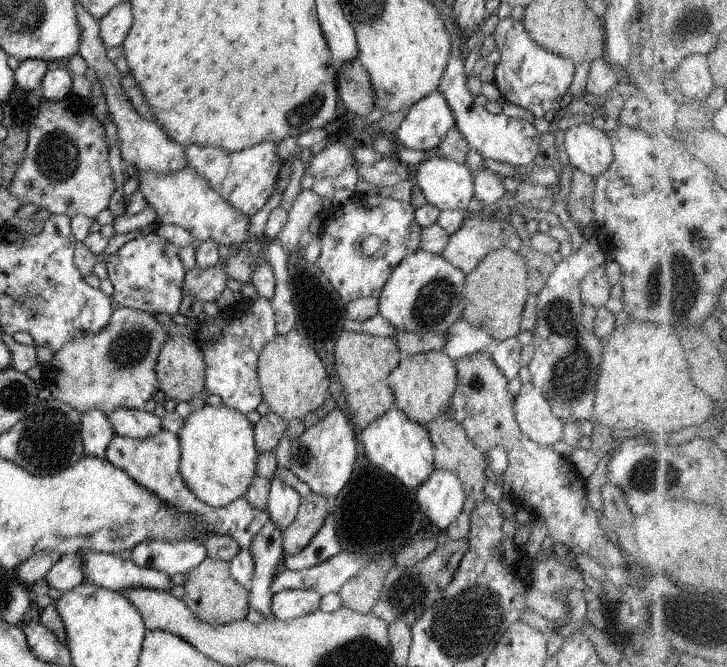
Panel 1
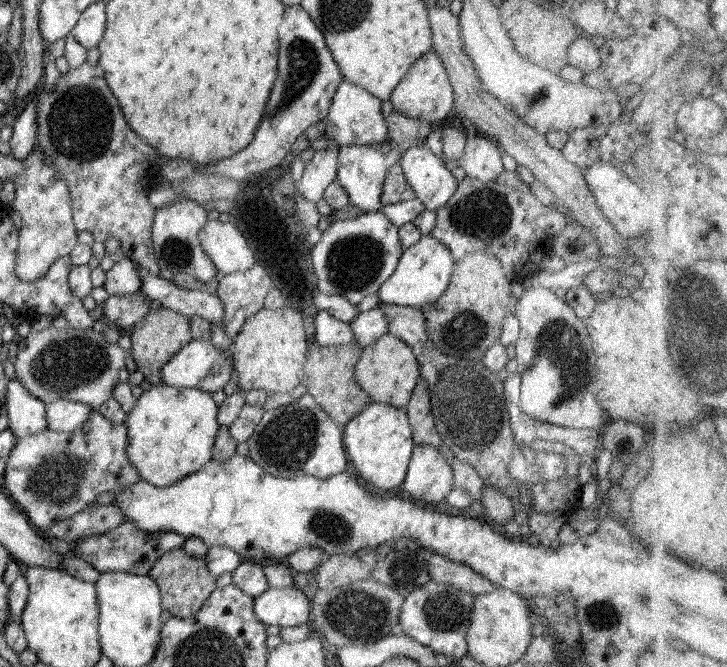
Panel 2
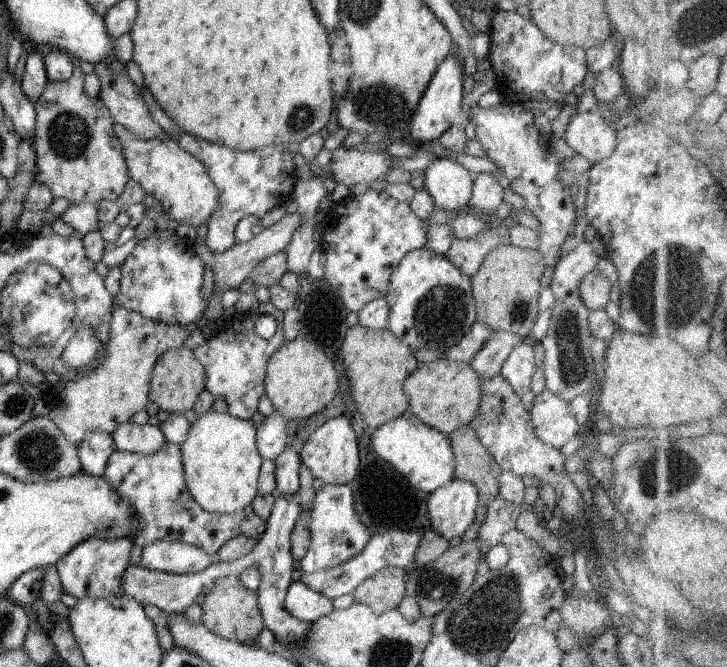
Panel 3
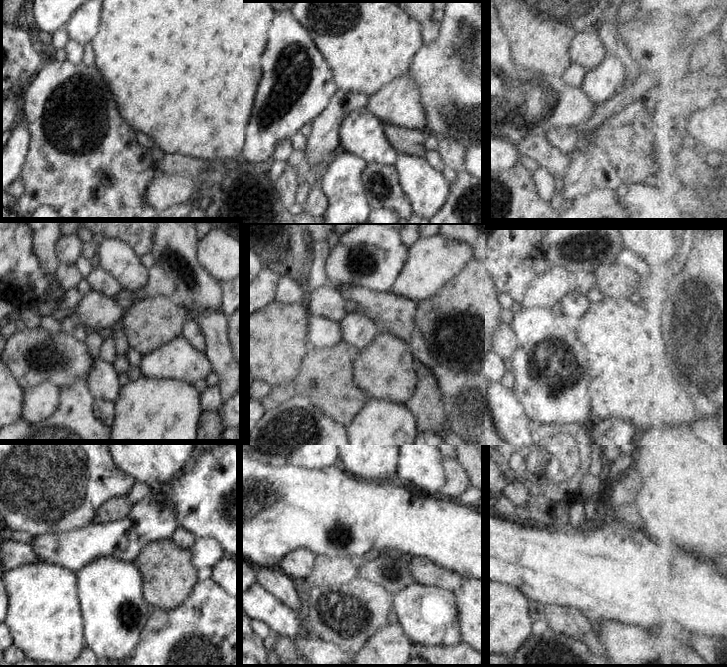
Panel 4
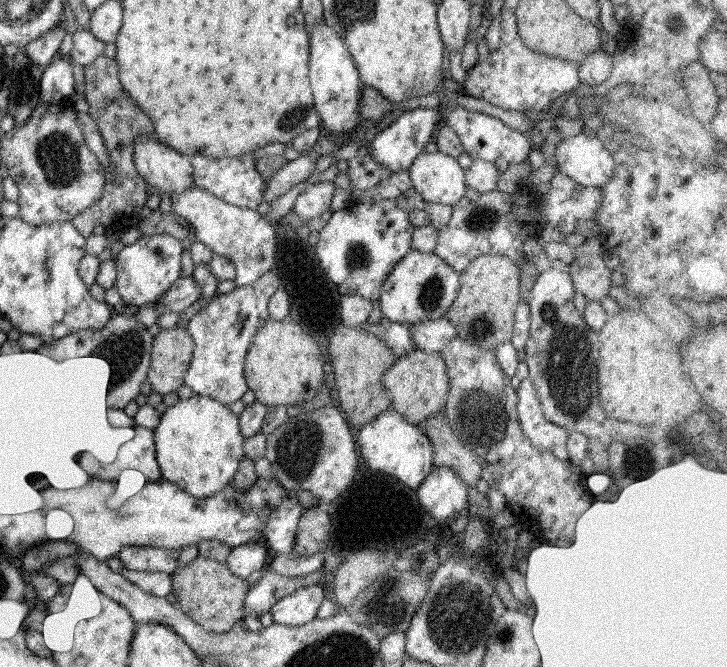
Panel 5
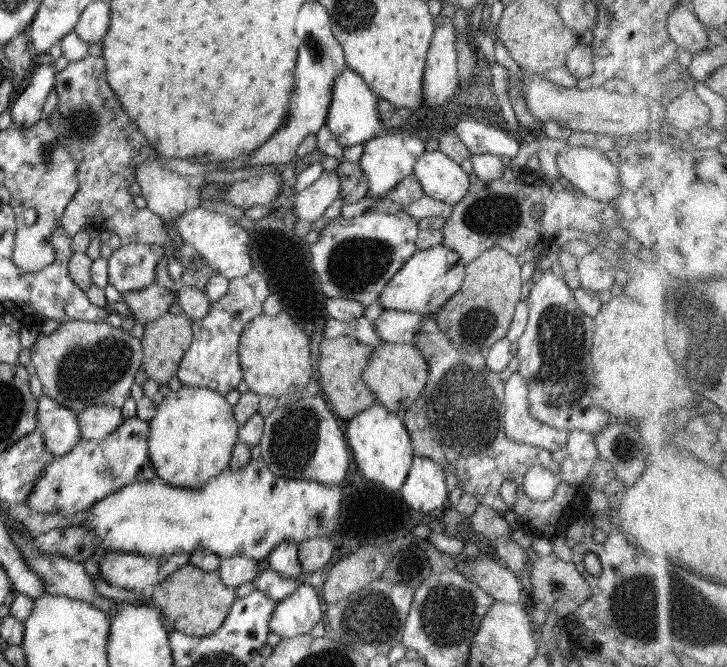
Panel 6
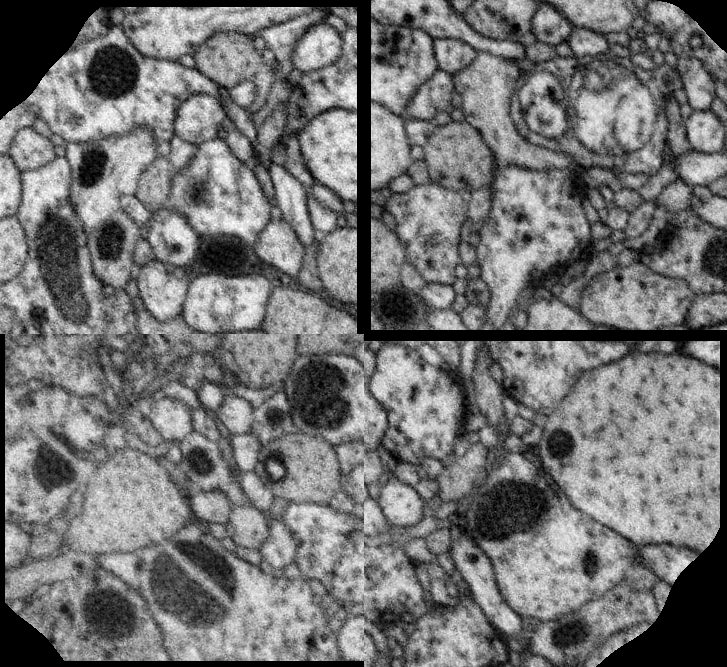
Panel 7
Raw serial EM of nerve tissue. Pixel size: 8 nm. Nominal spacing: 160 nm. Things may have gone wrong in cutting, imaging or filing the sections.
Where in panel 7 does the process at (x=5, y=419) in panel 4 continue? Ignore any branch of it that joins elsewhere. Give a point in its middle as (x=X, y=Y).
(x=453, y=55)

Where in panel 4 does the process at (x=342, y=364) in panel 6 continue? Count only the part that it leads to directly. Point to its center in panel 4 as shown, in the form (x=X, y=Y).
(x=326, y=377)

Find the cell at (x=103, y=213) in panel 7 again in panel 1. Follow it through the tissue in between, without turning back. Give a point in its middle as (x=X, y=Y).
(x=342, y=653)

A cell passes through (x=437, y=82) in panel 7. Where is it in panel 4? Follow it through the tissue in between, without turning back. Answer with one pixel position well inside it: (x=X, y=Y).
(x=38, y=405)

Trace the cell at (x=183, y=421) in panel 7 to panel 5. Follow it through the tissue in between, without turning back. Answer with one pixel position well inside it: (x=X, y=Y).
(x=544, y=434)

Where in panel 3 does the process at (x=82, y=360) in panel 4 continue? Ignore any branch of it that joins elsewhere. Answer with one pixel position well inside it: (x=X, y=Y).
(x=111, y=394)

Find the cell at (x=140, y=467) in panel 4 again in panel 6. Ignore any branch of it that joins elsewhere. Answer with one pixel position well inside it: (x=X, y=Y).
(x=194, y=433)

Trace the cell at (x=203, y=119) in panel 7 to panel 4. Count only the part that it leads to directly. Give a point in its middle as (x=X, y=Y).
(x=258, y=604)

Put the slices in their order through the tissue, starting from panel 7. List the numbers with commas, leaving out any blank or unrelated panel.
7, 3, 1, 5, 6, 2, 4

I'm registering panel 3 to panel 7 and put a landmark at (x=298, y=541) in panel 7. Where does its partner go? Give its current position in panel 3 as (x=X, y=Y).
(x=568, y=241)

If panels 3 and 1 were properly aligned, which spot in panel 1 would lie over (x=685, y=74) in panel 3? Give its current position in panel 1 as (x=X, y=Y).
(x=680, y=72)

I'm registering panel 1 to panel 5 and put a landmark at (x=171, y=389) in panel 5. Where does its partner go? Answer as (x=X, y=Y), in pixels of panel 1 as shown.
(x=179, y=387)

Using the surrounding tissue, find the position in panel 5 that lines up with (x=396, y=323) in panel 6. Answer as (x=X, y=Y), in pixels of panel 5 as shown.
(x=395, y=324)

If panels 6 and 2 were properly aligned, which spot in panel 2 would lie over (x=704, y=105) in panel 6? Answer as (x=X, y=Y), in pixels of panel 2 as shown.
(x=715, y=106)

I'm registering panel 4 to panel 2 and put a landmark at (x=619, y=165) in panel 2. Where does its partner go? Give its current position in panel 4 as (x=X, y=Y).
(x=624, y=160)

